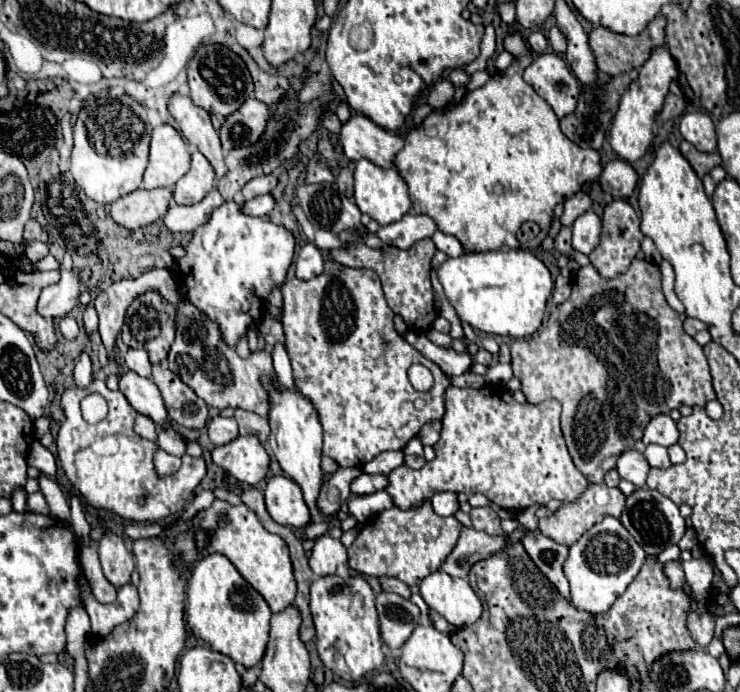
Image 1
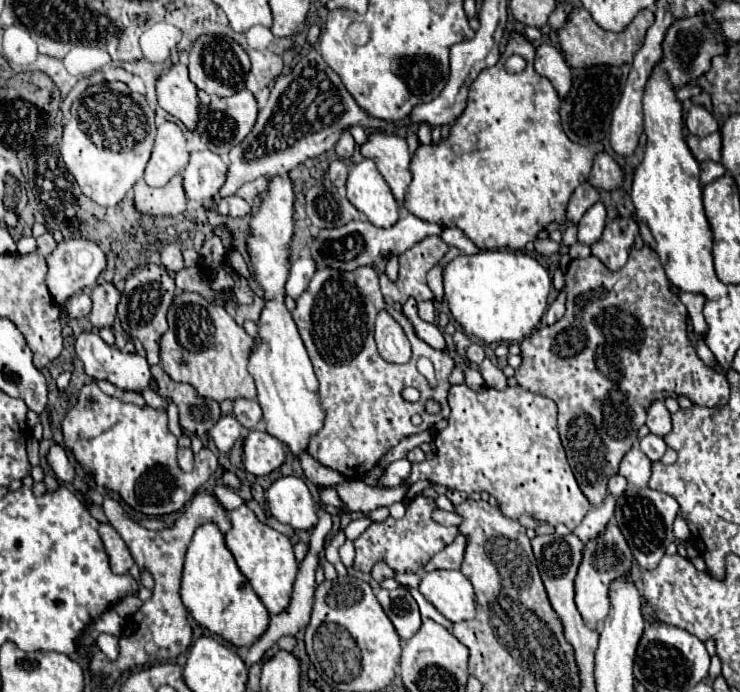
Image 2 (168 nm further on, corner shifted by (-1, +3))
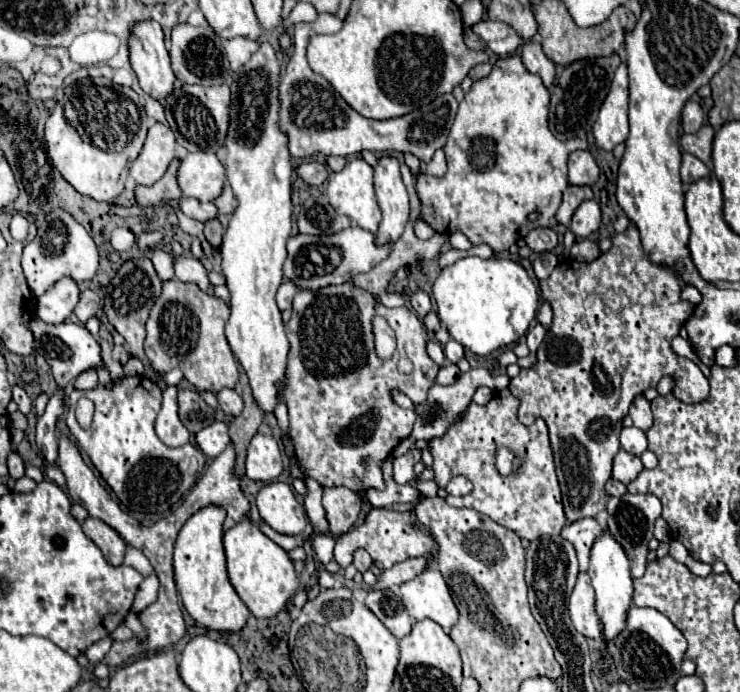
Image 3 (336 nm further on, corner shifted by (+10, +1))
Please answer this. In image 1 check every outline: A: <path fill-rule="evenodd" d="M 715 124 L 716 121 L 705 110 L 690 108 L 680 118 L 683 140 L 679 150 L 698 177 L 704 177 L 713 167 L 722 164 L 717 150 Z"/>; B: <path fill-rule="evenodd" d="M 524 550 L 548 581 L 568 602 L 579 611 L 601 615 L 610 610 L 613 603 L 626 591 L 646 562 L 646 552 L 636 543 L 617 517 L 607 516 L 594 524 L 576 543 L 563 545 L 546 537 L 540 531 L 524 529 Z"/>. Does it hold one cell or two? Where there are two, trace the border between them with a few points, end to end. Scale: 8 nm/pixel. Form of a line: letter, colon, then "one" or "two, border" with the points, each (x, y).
A: two, border (683, 140), (688, 140), (698, 149), (705, 152), (717, 150)
B: two, border (569, 546), (562, 570), (568, 581), (571, 601)

